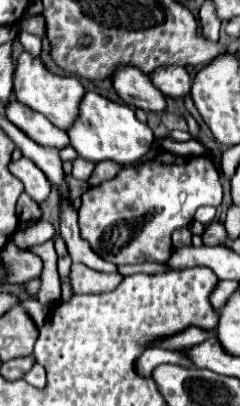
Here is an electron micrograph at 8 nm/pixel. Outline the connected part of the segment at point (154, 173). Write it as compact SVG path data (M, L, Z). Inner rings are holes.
M156 156L140 168L122 168L120 174L82 194L78 208L80 236L90 248L116 266L156 262L166 264L172 254L170 234L188 226L200 206L220 206L222 184L206 156Z

